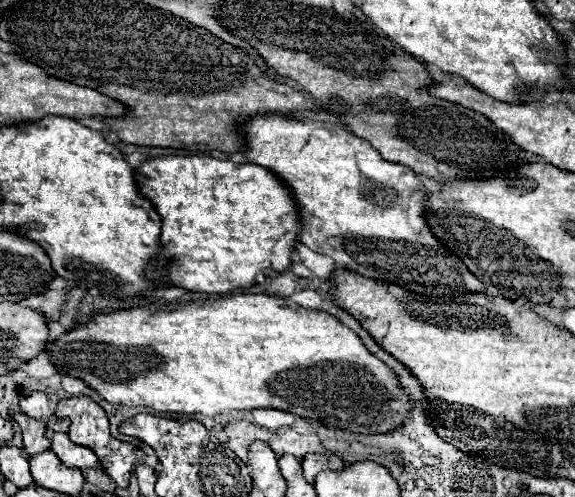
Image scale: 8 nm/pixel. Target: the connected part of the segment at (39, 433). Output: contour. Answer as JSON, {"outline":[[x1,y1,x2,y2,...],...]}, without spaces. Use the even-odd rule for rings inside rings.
{"outline":[[29,418,27,426,23,428,23,450,27,452,27,456,35,456,39,452,49,450,51,440,45,438,45,424,39,420]]}

